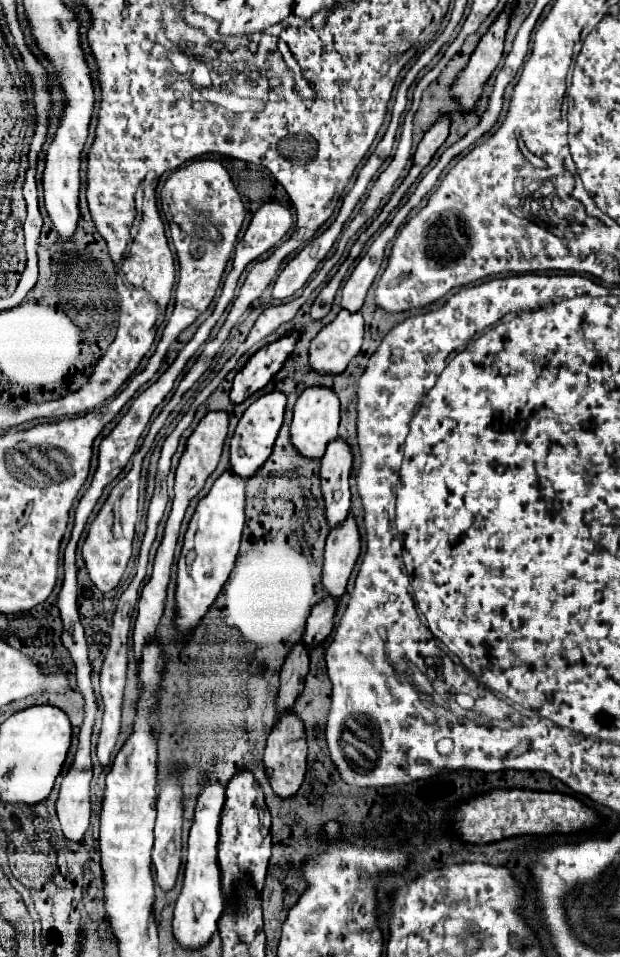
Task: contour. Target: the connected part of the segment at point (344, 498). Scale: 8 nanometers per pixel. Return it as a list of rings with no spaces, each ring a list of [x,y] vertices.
[[[336,438],[334,444],[328,444],[326,454],[320,460],[320,488],[322,488],[322,498],[326,502],[326,522],[328,528],[340,526],[350,510],[350,468],[352,468],[352,452],[350,446]]]

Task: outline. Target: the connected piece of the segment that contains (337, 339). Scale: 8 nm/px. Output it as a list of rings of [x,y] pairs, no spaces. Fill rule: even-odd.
[[[340,310],[310,342],[310,368],[318,374],[342,374],[348,362],[360,352],[364,340],[364,318]]]

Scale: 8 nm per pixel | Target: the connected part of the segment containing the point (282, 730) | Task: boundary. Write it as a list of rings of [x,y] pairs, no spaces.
[[[288,712],[286,716],[278,718],[276,728],[268,736],[262,764],[264,764],[266,778],[276,796],[292,798],[298,792],[298,788],[304,782],[304,774],[306,774],[306,734],[304,734],[304,726],[300,718],[294,712]]]

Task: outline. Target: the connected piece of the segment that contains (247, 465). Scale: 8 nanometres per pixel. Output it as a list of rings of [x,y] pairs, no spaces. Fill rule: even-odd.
[[[270,392],[260,396],[240,418],[236,432],[230,442],[230,472],[248,480],[256,476],[256,472],[262,468],[262,464],[268,460],[272,454],[272,446],[276,442],[278,430],[282,426],[282,416],[284,416],[284,406],[286,406],[286,396],[282,392]]]

